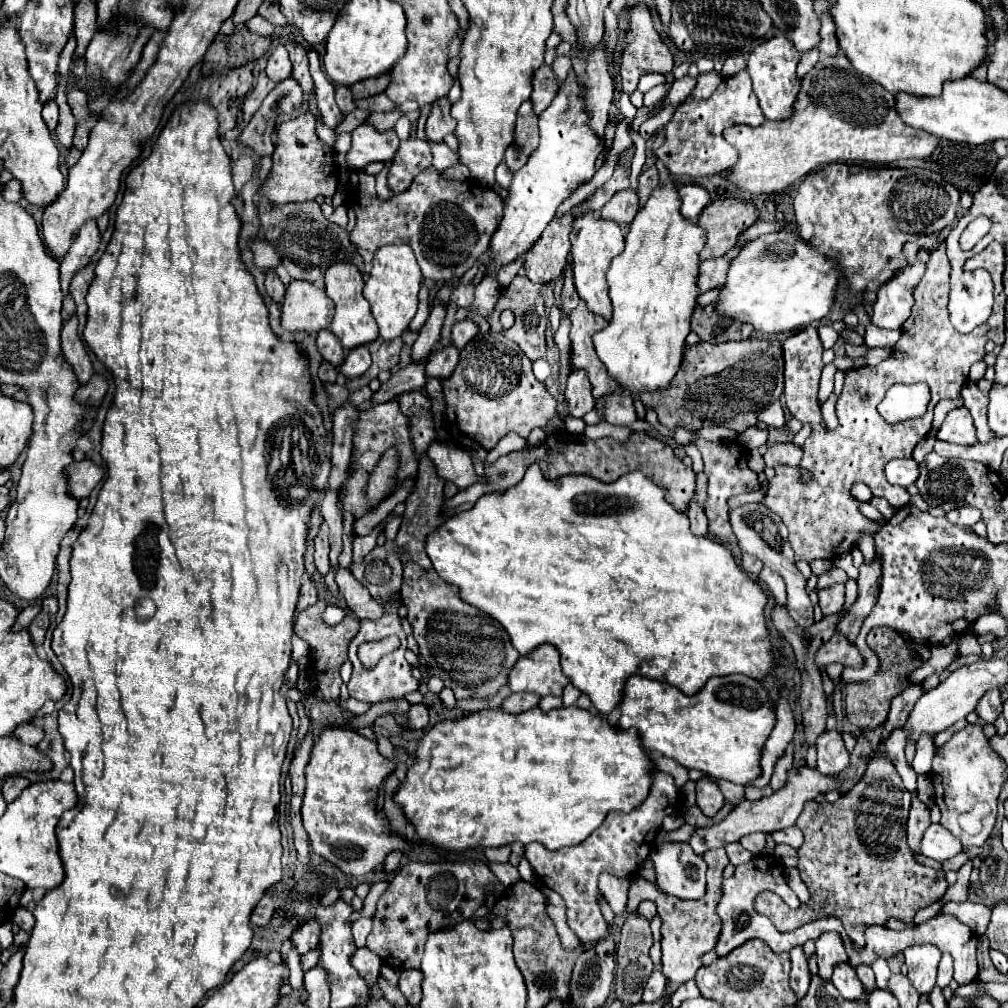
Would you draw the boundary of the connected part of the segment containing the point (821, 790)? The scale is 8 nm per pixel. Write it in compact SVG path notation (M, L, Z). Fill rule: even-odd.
M807 765L799 767L799 771L789 769L789 775L787 775L787 781L781 789L773 791L773 795L769 797L763 797L759 801L743 801L739 807L735 807L721 823L717 825L711 825L711 827L701 827L697 829L697 833L689 839L689 845L693 847L693 851L697 855L703 855L707 849L715 849L715 847L723 847L731 841L739 841L743 835L749 835L749 833L755 833L755 831L763 831L763 833L773 833L773 831L781 831L785 827L791 827L795 825L799 813L803 811L805 803L817 799L819 795L825 795L827 791L833 791L833 789L841 789L841 785L849 779L853 779L857 773L857 767L855 765L849 765L845 771L841 771L839 775L835 777L829 777L829 775L823 775L819 773L817 769L811 769Z

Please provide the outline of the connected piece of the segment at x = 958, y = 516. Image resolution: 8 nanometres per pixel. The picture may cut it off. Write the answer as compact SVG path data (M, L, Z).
M963 505L949 511L947 513L947 519L955 525L961 525L961 527L971 527L975 525L979 519L981 519L981 511L975 509L975 507L969 507L969 505Z

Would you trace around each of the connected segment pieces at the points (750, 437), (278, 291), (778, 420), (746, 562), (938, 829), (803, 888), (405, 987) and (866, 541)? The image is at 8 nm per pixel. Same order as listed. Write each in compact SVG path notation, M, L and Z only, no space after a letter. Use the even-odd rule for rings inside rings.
M757 427L747 429L747 449L759 449L767 441L767 431L761 431Z
M269 269L267 271L267 279L265 279L265 289L267 293L273 297L273 301L281 301L283 295L285 295L285 285L281 283L279 275L275 269Z
M772 403L759 412L759 421L767 423L769 427L783 427L785 425L785 411L781 407L781 403Z
M743 555L743 571L745 573L751 573L751 575L757 575L759 571L763 569L763 563L751 555Z
M939 823L931 825L921 839L921 853L935 861L945 861L945 859L957 855L961 849L963 849L961 843L957 843L955 837Z
M785 867L785 881L799 897L802 904L809 900L809 891L805 883L802 881L797 868Z
M419 969L401 971L399 989L403 991L403 995L411 1005L417 1005L421 1001L421 971Z
M861 537L861 545L859 551L865 557L865 563L871 565L875 561L875 545L873 545L873 537Z

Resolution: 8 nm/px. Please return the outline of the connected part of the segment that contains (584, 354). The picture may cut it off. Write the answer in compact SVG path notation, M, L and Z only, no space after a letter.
M579 301L579 305L571 313L571 365L573 369L585 369L589 375L589 381L593 385L593 397L599 399L605 393L617 391L617 381L613 381L605 373L605 365L601 365L599 357L593 353L593 333L597 329L603 329L607 321L601 315L591 313L585 307L585 301Z

